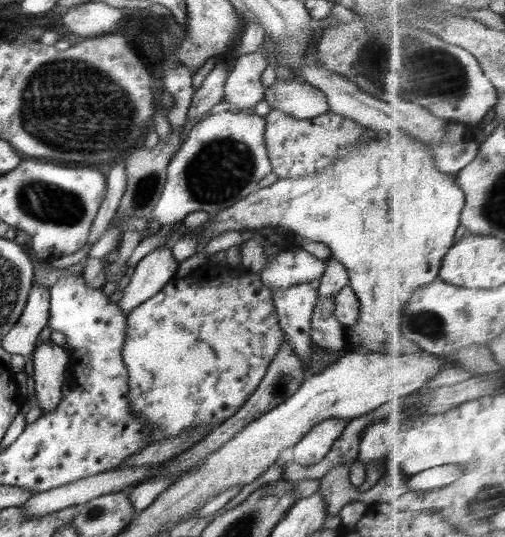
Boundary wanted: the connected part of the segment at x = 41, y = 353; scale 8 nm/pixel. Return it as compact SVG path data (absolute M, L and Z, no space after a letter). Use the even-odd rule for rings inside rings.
M48 339L38 343L32 354L34 402L41 408L42 413L51 411L63 399L62 385L67 381L69 351Z

